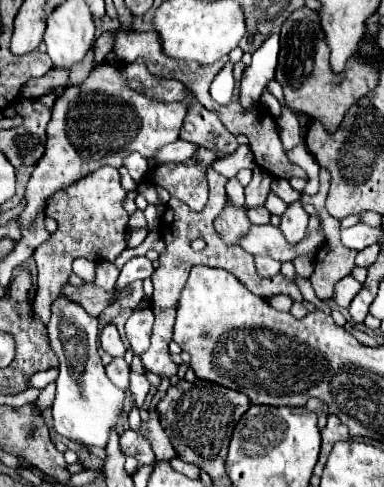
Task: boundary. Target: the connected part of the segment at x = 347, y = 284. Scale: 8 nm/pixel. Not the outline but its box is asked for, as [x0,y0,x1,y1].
[335,277,361,307]

